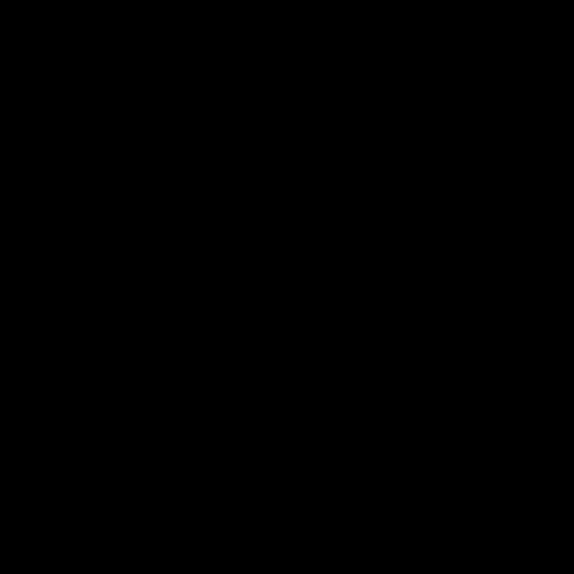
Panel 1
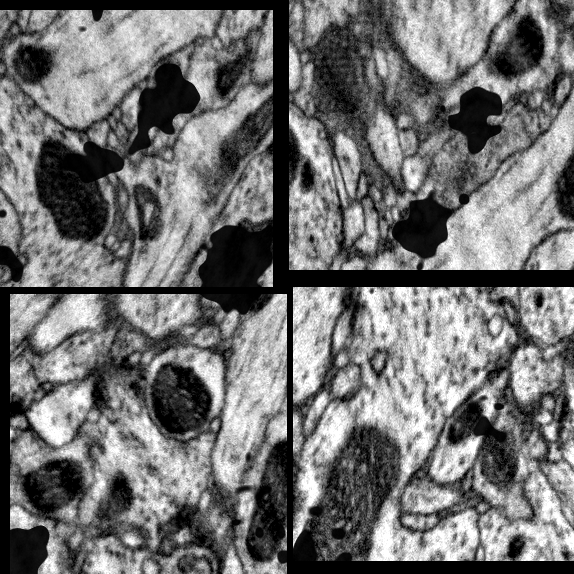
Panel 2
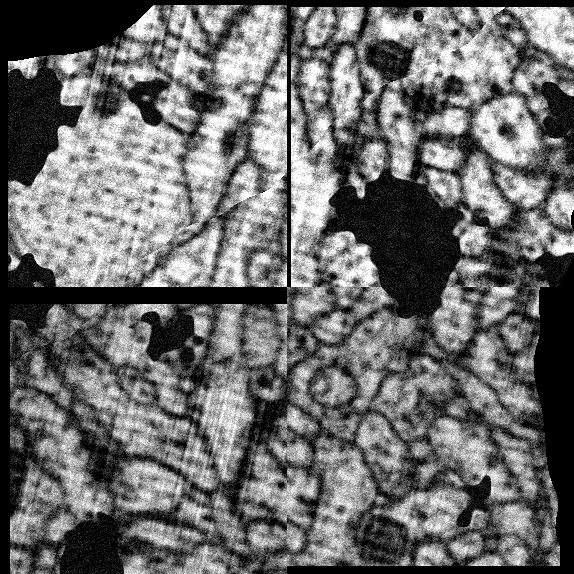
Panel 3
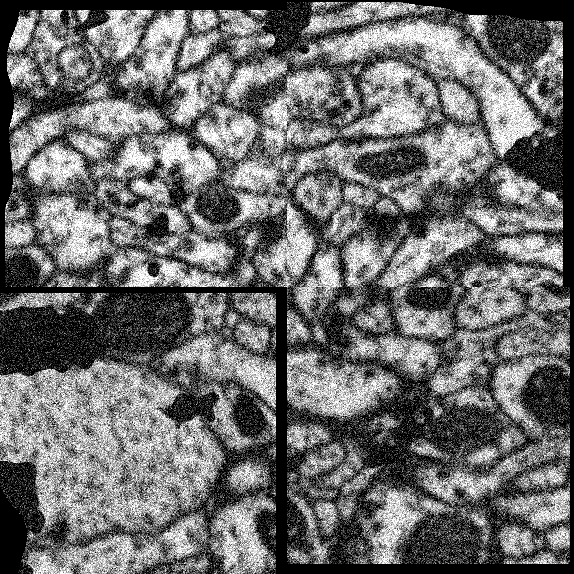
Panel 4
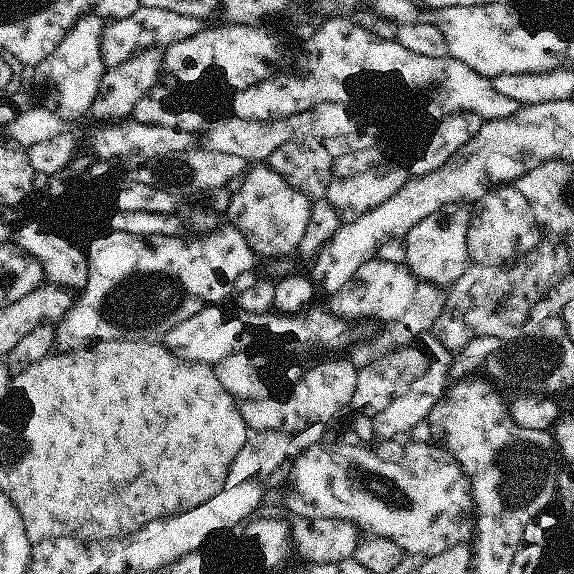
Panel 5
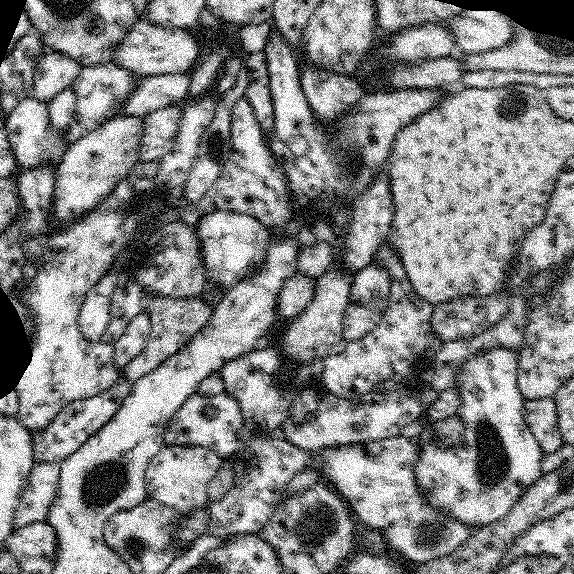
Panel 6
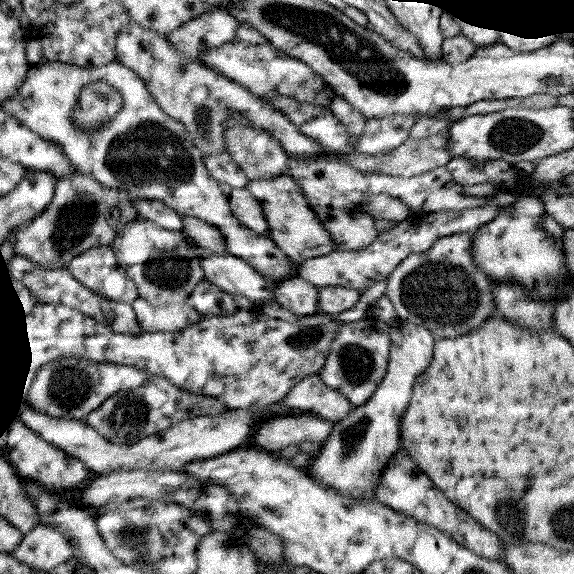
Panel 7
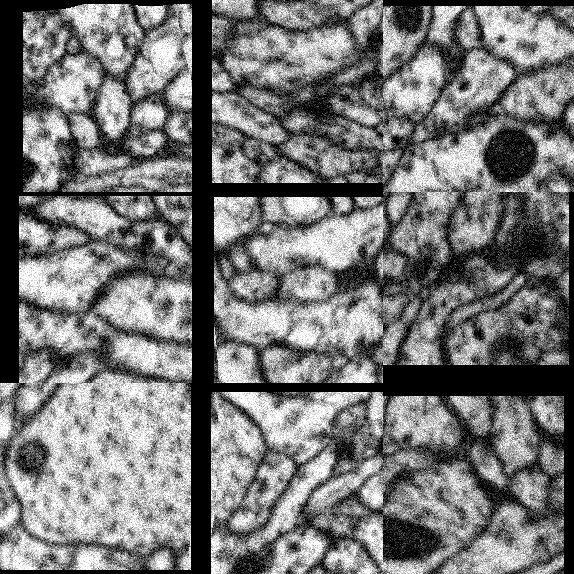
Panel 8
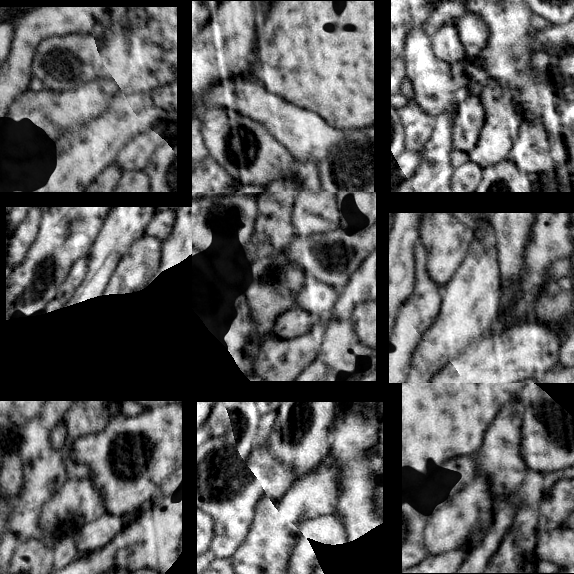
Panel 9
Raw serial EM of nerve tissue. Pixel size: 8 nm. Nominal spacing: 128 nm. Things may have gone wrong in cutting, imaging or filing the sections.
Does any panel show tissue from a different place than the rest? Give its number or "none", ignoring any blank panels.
2

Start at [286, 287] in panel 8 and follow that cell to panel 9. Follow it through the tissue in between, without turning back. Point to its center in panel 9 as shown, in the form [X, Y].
[447, 47]

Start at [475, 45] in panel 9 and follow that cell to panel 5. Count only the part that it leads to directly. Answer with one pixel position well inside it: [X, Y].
[259, 298]

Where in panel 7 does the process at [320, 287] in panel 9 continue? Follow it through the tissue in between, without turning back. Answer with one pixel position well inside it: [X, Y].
[33, 193]

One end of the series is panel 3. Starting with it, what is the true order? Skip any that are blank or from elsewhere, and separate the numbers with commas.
3, 8, 6, 5, 4, 7, 9

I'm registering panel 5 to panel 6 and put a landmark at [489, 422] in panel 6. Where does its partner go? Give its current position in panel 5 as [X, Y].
[395, 499]

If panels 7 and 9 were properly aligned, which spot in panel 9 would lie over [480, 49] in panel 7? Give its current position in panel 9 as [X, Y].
[150, 570]

